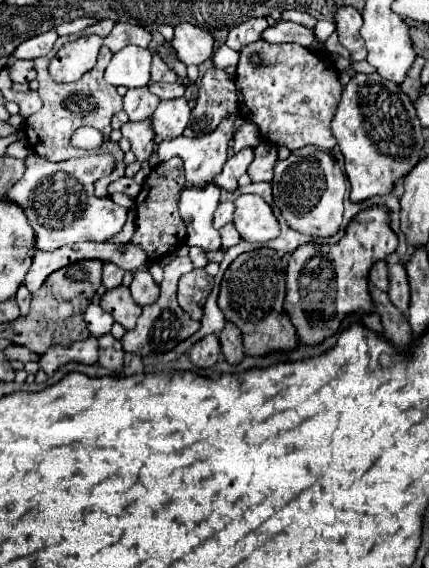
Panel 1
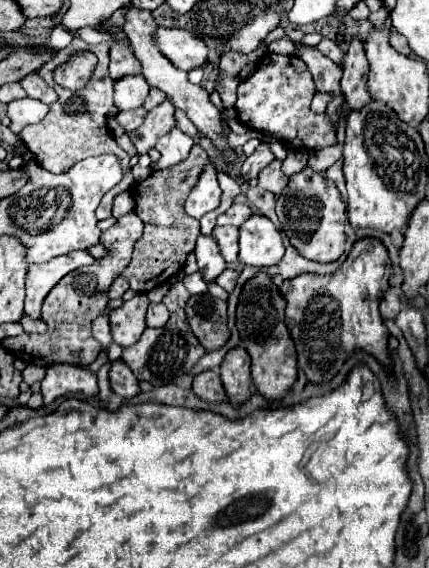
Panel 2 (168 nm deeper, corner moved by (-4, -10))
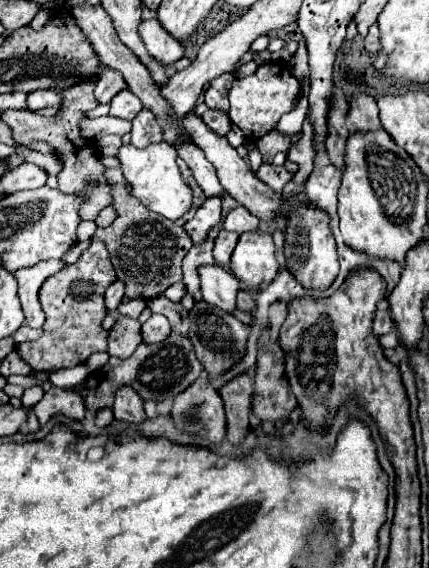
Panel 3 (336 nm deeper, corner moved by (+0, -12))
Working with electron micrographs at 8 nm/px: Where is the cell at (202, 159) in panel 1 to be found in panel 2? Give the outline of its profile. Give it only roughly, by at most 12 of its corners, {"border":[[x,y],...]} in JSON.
{"border":[[207,160],[185,212],[201,218],[221,202],[217,170]]}

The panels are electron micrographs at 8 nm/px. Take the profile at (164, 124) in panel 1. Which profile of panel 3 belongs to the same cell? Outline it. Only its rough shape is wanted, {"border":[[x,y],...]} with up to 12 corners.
{"border":[[123,144],[127,190],[169,220],[191,210],[171,144]]}

